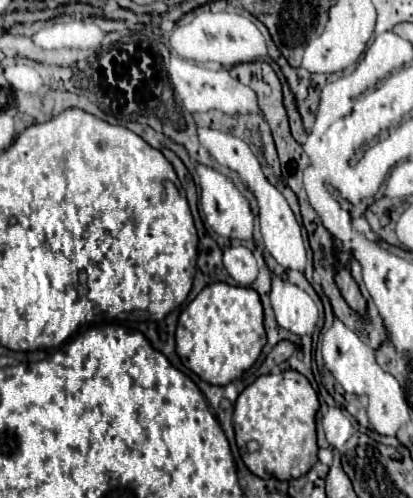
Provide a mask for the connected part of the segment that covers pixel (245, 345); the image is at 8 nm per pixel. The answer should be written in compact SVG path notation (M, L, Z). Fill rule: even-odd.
M226 282L208 284L182 310L176 328L176 352L182 364L210 384L228 384L242 376L258 360L264 344L264 312L258 292Z

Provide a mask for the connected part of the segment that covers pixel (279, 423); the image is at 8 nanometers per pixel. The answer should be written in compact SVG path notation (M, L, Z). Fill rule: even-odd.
M286 370L280 374L266 374L256 378L238 396L234 406L234 430L236 444L244 464L260 478L276 480L296 480L304 476L318 460L316 444L316 412L318 394L296 370ZM256 440L260 450L256 454L246 454L246 444Z

